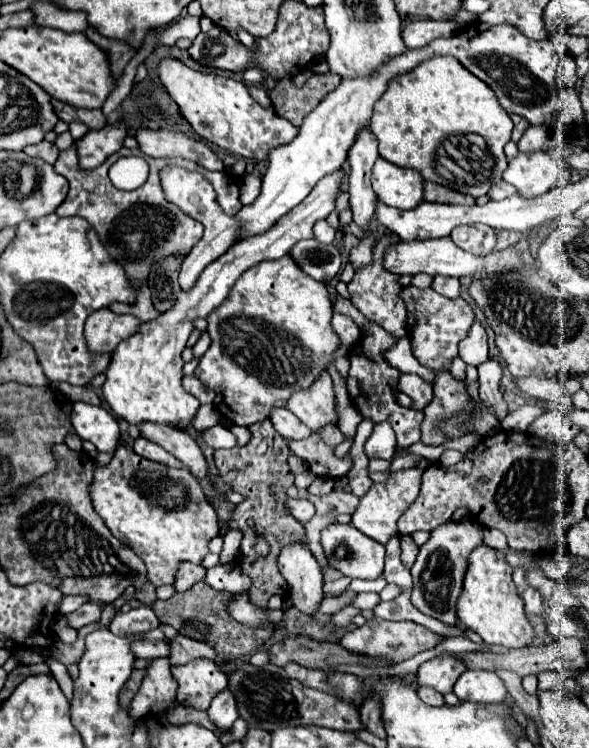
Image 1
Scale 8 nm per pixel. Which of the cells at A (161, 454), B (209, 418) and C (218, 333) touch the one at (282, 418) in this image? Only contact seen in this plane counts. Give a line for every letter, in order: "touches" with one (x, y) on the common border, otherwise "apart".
A: apart
B: apart
C: touches (274, 408)

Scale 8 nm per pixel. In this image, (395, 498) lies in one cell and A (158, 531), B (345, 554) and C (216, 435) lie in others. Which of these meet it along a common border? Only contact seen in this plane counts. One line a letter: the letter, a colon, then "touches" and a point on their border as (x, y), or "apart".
A: apart
B: touches (366, 534)
C: apart

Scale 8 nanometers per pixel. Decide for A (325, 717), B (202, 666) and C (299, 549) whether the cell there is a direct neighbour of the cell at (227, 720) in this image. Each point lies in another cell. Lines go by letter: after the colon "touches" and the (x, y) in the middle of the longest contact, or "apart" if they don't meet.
A: touches (235, 700)
B: touches (213, 697)
C: apart

